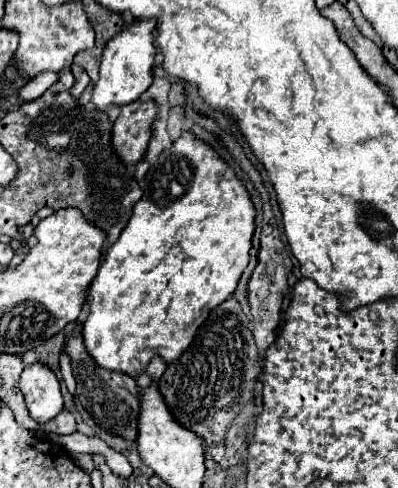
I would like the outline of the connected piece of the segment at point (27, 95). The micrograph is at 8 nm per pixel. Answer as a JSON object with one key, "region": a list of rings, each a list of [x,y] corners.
{"region":[[[40,73],[34,81],[30,81],[28,85],[18,89],[18,99],[20,101],[32,101],[38,99],[48,87],[52,87],[52,83],[58,79],[56,73]]]}

